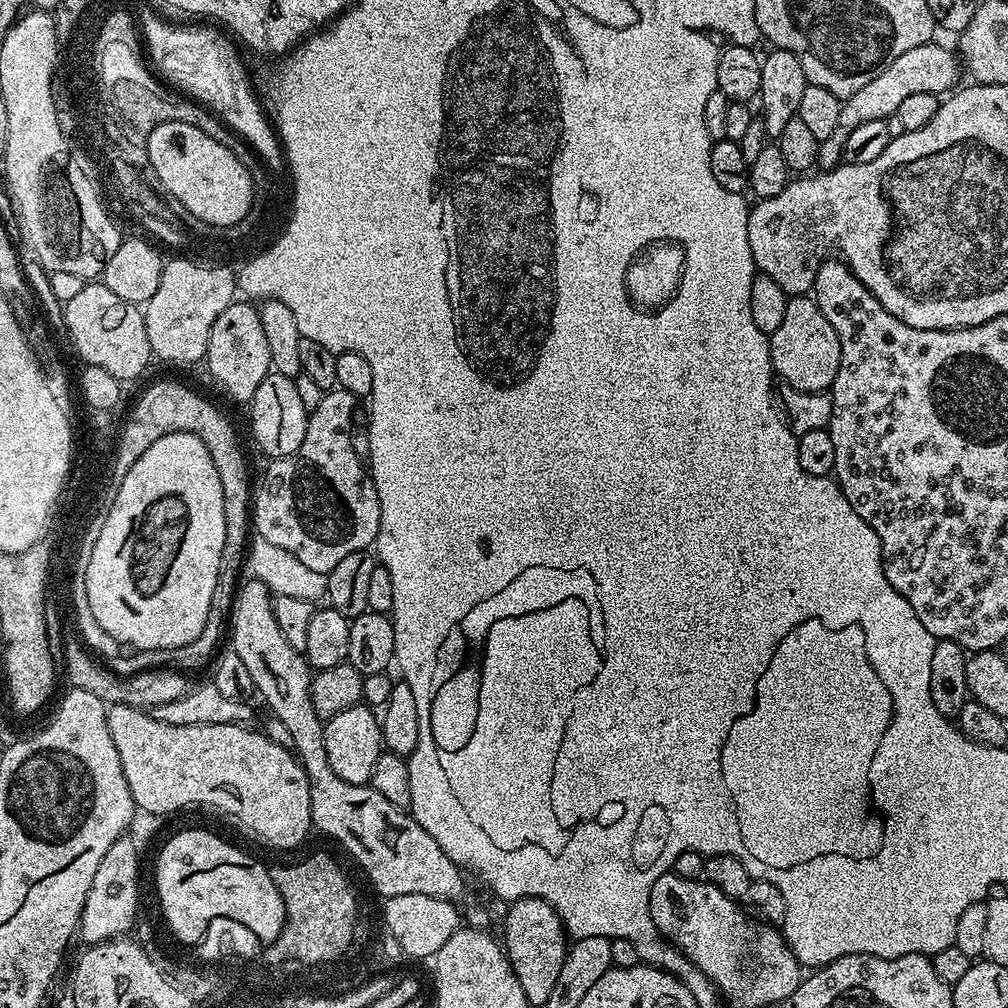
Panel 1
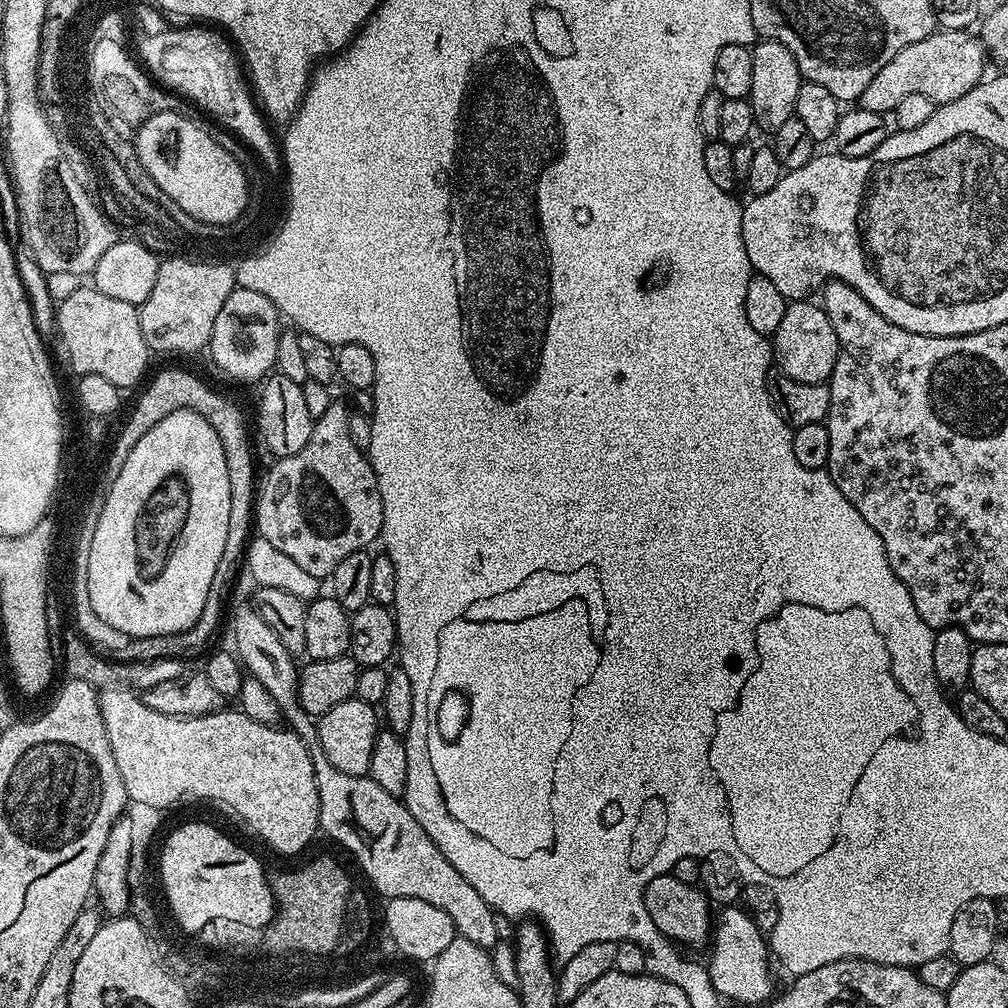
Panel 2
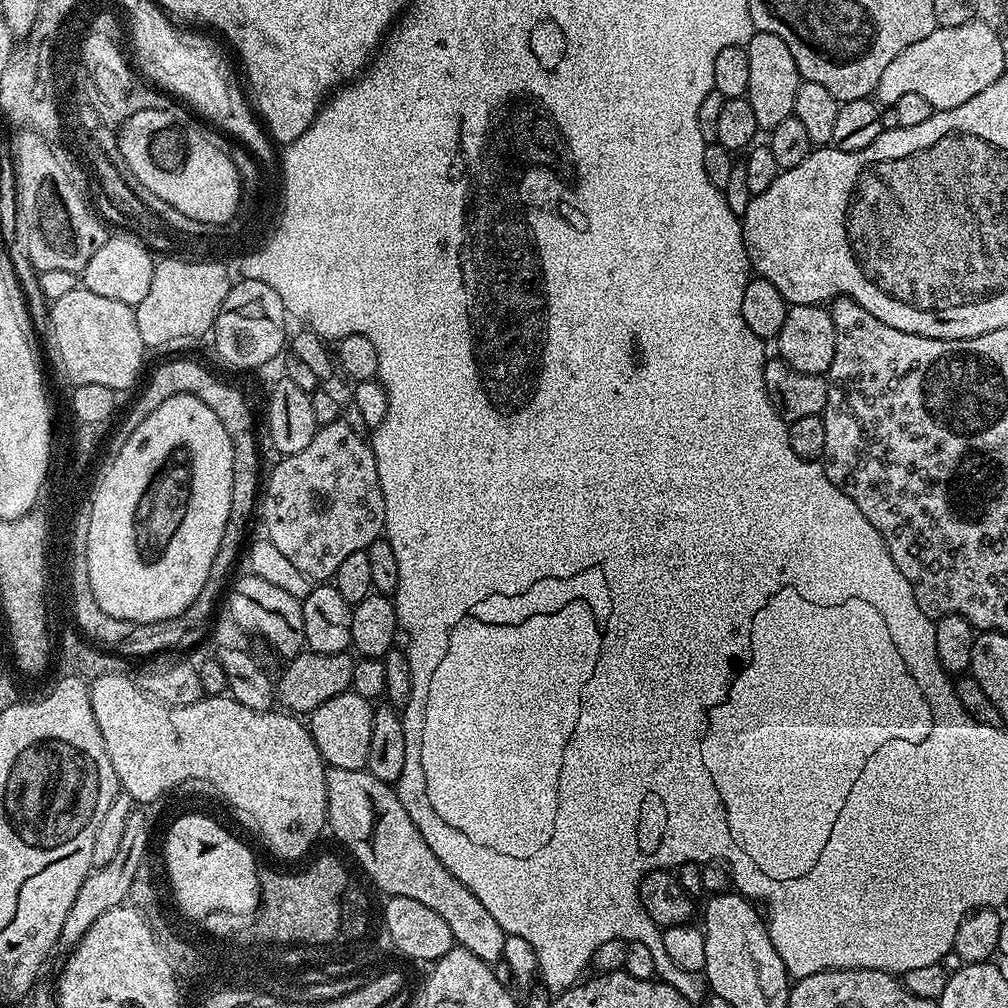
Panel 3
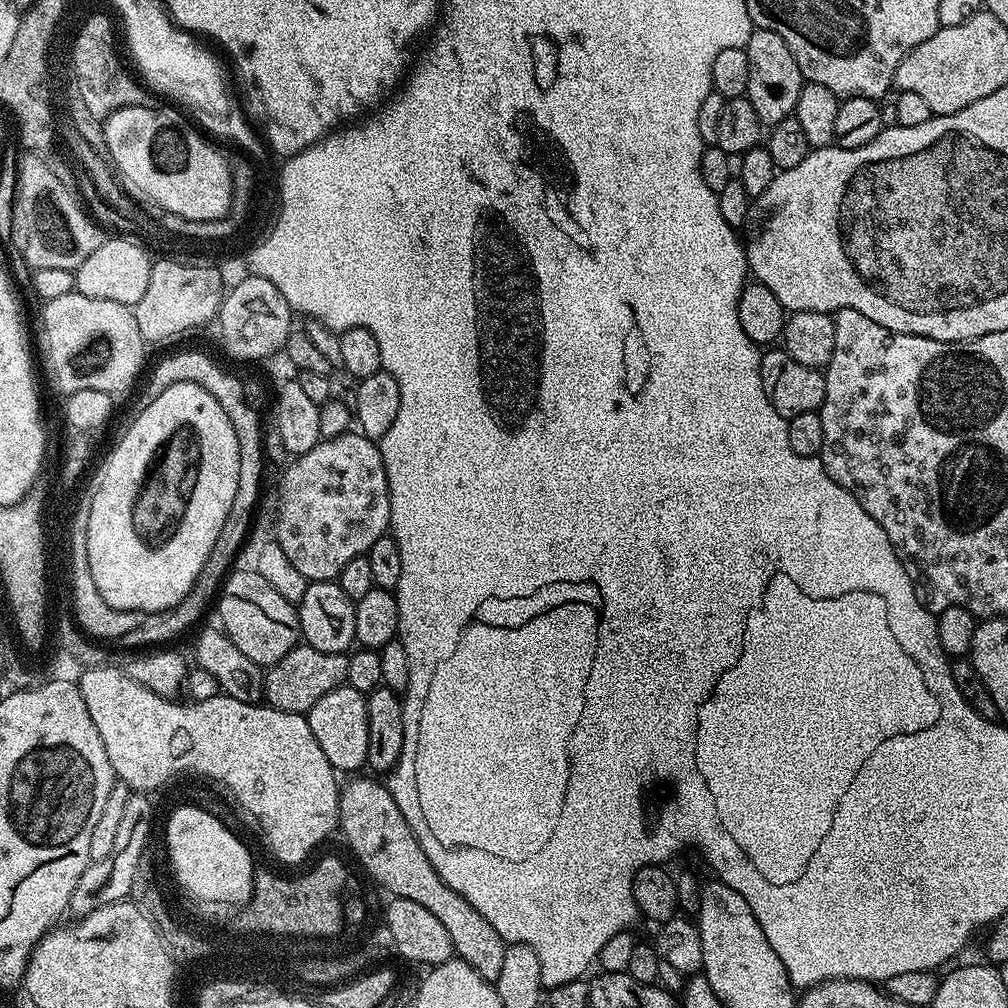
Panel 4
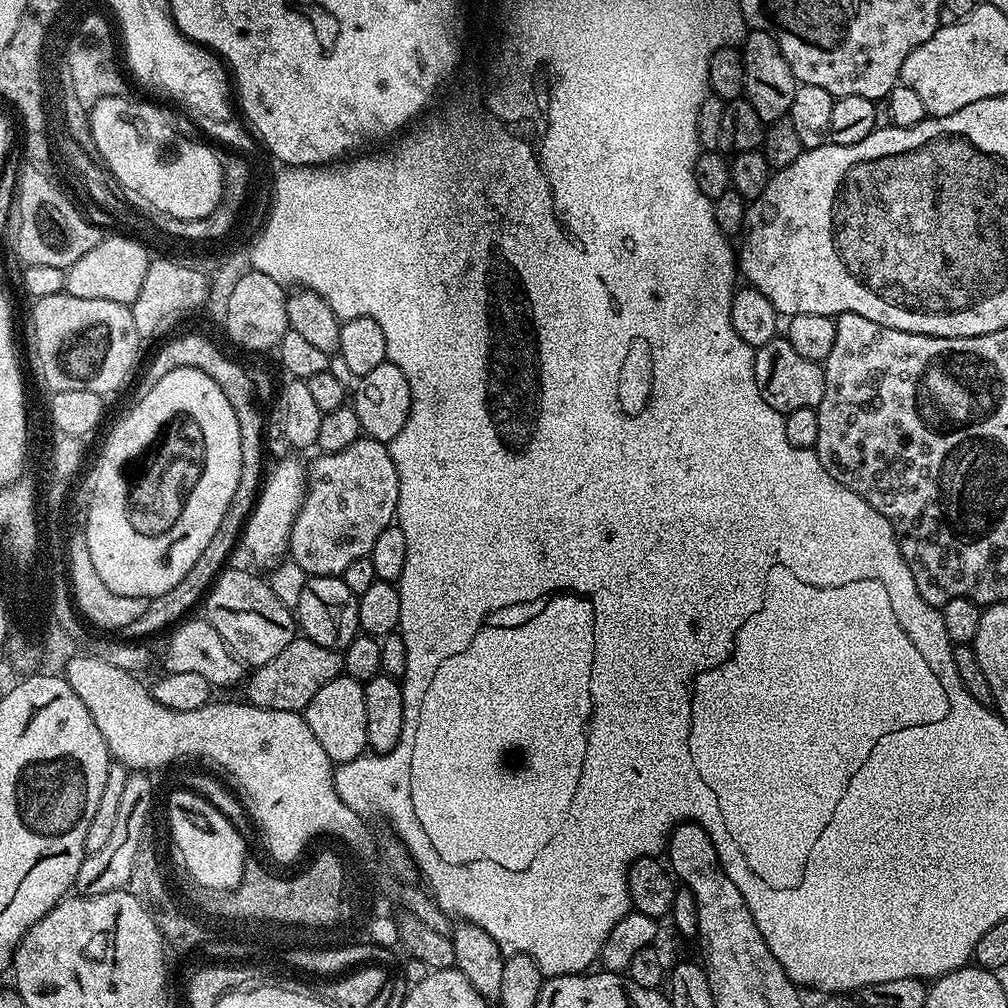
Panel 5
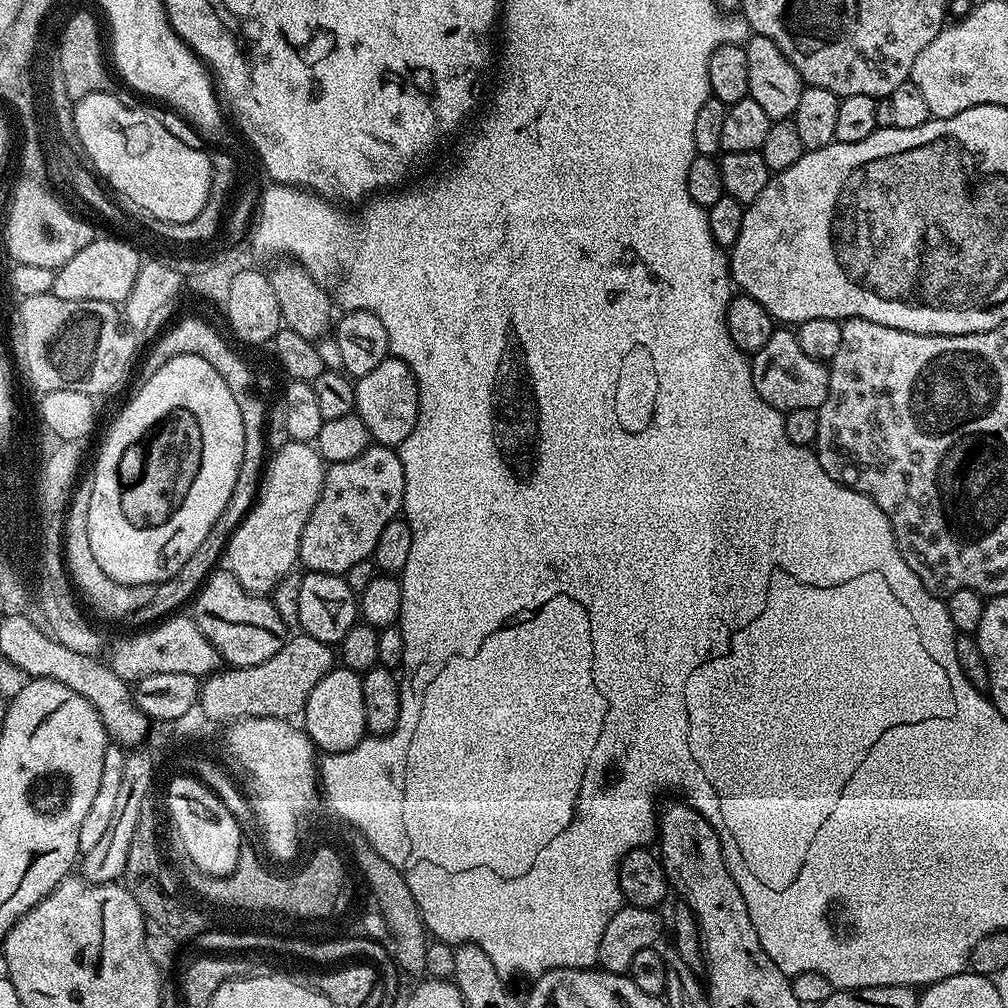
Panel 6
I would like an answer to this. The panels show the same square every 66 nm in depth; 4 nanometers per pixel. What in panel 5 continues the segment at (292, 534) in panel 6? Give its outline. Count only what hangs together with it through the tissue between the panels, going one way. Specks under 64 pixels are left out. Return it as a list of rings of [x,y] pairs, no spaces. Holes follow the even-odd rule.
[[[294,458],[281,460],[275,467],[277,468],[269,476],[267,473],[258,493],[256,506],[252,509],[242,533],[242,548],[248,551],[248,556],[257,564],[257,569],[267,569],[285,559],[290,530],[294,526],[294,518],[302,506],[304,493],[308,487],[305,465],[300,465]]]

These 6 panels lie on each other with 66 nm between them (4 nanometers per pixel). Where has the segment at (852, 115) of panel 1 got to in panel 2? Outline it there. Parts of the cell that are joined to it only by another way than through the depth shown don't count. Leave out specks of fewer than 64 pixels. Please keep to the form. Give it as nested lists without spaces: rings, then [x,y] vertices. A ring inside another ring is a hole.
[[[934,31],[922,38],[922,42],[914,42],[914,46],[898,50],[898,54],[894,54],[894,58],[890,58],[890,62],[886,62],[878,74],[874,74],[870,86],[862,90],[859,107],[881,113],[896,108],[898,102],[902,102],[902,98],[907,98],[909,94],[926,94],[926,98],[938,106],[949,104],[962,98],[962,94],[985,79],[984,60],[984,46],[971,31]]]

